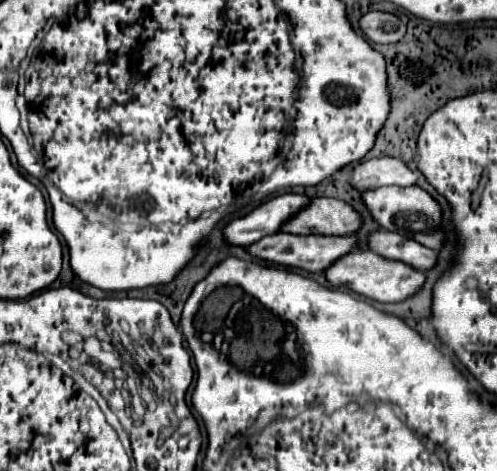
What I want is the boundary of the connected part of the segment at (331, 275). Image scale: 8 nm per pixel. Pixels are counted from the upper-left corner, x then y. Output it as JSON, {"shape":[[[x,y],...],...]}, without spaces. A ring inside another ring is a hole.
{"shape":[[[354,251],[354,253],[346,253],[346,257],[340,257],[338,261],[334,261],[334,265],[330,265],[330,269],[324,269],[324,275],[328,279],[328,283],[332,283],[334,287],[348,287],[350,291],[374,299],[378,303],[396,303],[402,301],[406,297],[410,297],[412,293],[416,293],[426,275],[406,263],[400,261],[388,261],[378,257],[372,251]]]}

